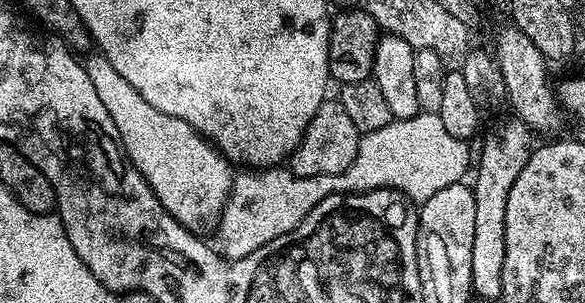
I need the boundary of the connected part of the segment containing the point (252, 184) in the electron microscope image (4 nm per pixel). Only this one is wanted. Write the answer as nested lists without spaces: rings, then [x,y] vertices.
[[[247,168],[244,171],[244,174],[235,174],[235,183],[217,227],[221,254],[227,260],[245,260],[257,252],[257,248],[269,244],[269,240],[293,232],[318,202],[345,190],[345,178],[341,174],[297,176],[287,168]]]

